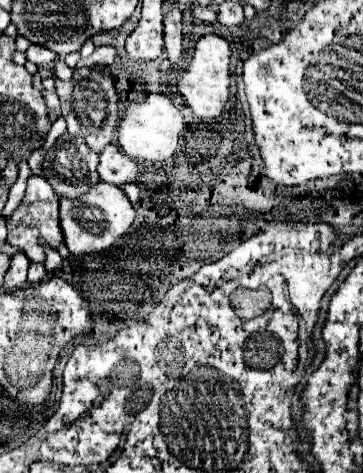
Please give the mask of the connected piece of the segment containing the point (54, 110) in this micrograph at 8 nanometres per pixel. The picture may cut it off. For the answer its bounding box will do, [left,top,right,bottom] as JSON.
[44,90,60,123]

